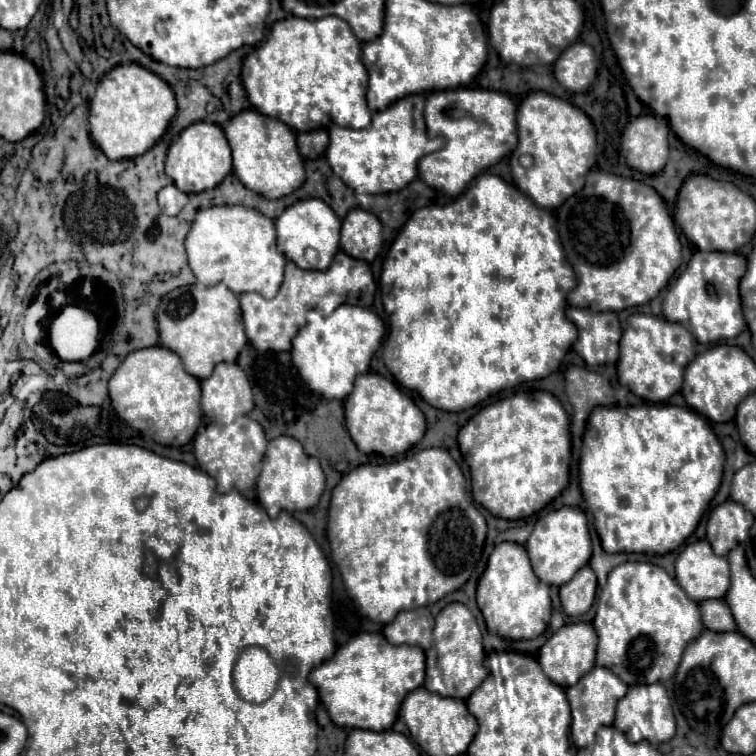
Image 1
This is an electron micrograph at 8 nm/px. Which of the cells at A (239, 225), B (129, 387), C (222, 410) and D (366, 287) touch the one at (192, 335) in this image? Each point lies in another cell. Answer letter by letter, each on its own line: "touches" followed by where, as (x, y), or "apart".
A: touches (219, 282)
B: touches (181, 360)
C: touches (214, 367)
D: touches (242, 320)

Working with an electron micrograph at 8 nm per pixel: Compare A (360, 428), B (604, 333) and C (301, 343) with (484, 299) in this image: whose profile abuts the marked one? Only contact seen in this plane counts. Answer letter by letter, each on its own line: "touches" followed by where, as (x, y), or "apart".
A: touches (401, 385)
B: touches (574, 325)
C: touches (384, 336)

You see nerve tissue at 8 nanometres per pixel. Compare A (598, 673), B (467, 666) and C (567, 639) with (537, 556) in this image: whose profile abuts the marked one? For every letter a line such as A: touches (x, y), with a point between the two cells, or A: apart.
A: apart
B: apart
C: apart

